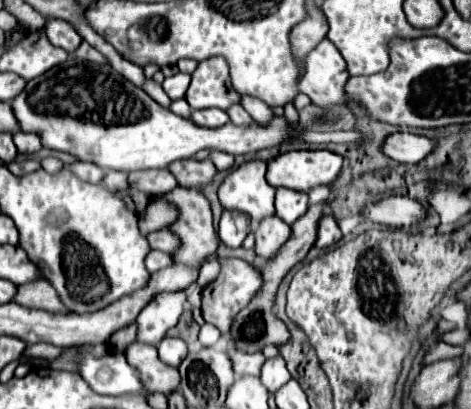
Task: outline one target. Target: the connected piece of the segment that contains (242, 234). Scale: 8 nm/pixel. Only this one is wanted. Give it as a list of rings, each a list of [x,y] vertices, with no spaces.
[[[224,210],[218,226],[218,236],[228,248],[240,248],[248,232],[250,232],[250,218],[246,214]]]

